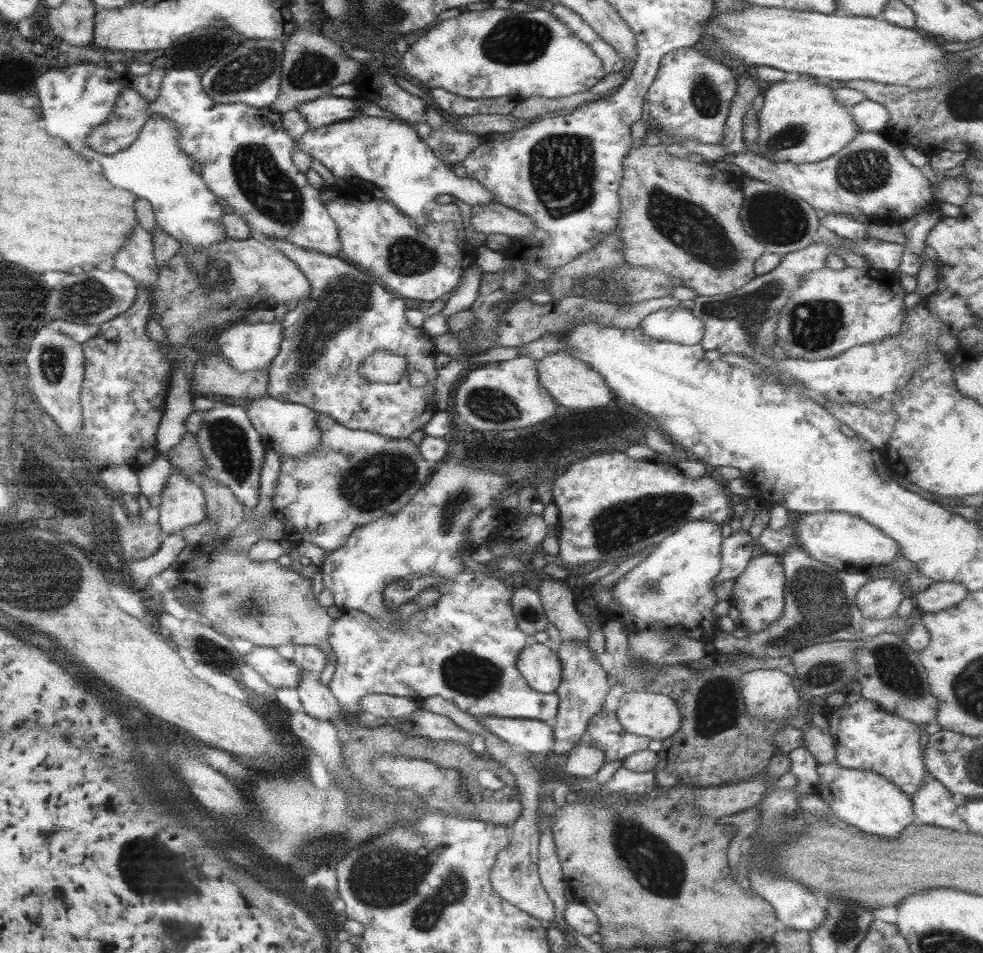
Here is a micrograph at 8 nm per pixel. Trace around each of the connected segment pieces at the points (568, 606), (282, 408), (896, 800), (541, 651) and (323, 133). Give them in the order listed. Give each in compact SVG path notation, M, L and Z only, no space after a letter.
M565 581L540 582L536 592L546 622L557 628L563 641L585 642L588 639L589 630L581 622L580 614L575 609L572 590L567 588Z
M268 396L249 402L245 414L251 426L261 436L264 447L271 448L279 457L295 458L303 454L311 454L319 444L319 429L317 429L317 413L303 407L301 404L283 402Z
M833 761L817 764L816 773L821 800L829 805L833 818L849 827L878 838L898 838L913 823L910 797L876 772L841 768Z
M527 642L515 662L521 678L535 692L553 693L560 683L561 664L549 643Z
M357 114L330 125L307 129L296 145L336 177L381 190L386 200L417 224L422 224L426 210L439 194L454 196L471 207L493 203L489 189L475 179L457 177L450 166L437 159L432 150L421 143L411 125L397 120Z

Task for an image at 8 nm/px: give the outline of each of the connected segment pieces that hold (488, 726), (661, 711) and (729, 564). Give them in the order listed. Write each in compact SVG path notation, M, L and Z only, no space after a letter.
M475 716L483 729L499 737L511 746L517 746L539 758L552 751L551 727L540 720L497 718L497 716Z
M647 690L624 692L614 714L625 732L660 741L677 731L681 718L674 700Z
M741 529L731 532L727 538L722 539L719 555L720 569L713 577L713 586L717 587L724 580L736 578L740 572L743 572L755 546L748 532Z

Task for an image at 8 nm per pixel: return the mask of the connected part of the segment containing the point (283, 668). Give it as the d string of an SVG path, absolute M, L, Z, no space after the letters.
M255 647L243 657L244 664L259 672L271 689L295 688L299 684L299 670L291 660L281 657L274 648Z

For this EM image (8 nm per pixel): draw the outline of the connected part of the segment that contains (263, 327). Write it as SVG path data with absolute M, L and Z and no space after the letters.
M231 323L227 330L215 338L219 356L236 372L265 371L277 355L281 341L281 324L273 323Z

